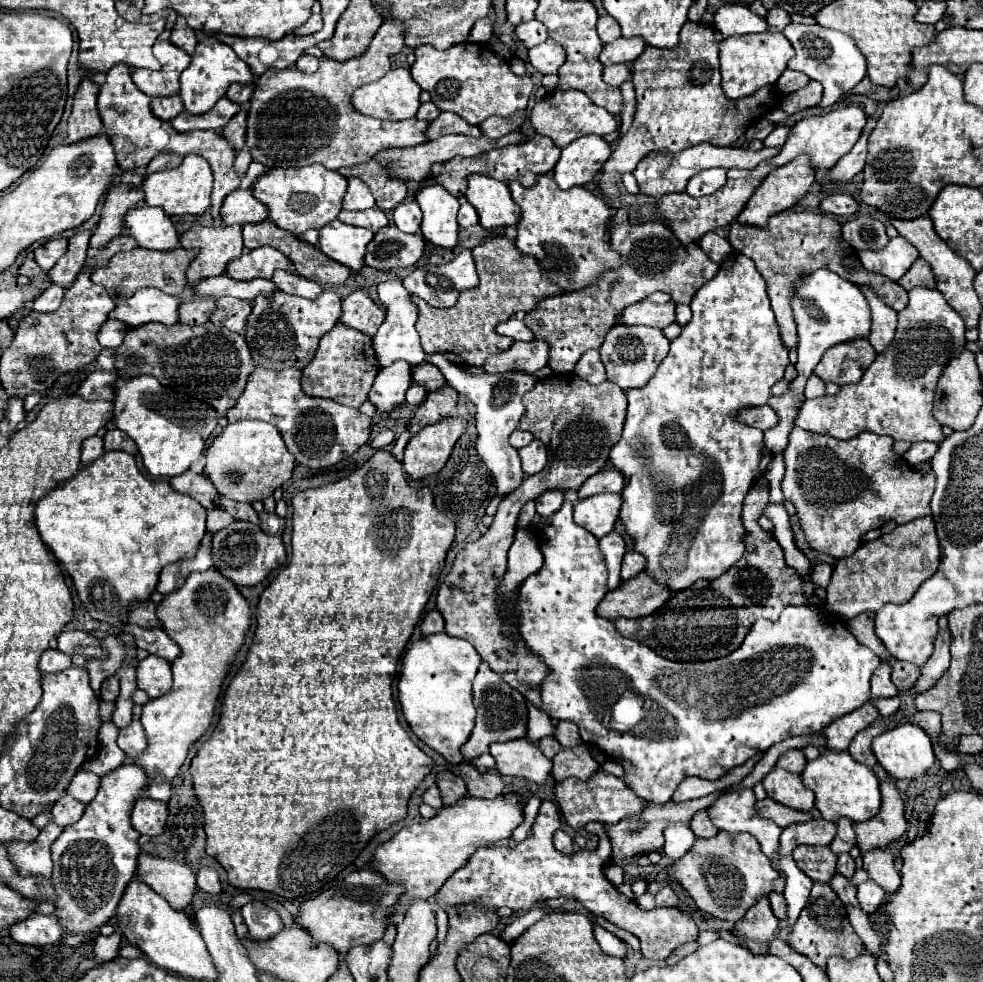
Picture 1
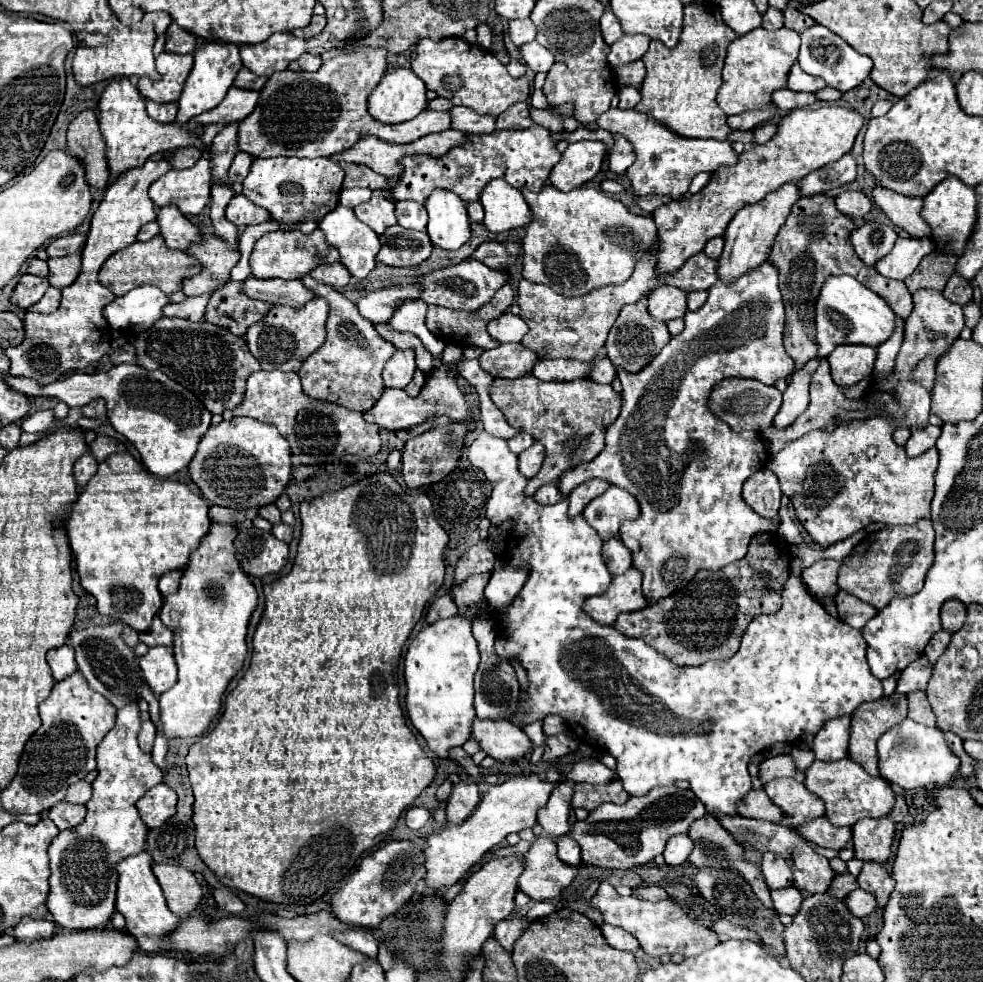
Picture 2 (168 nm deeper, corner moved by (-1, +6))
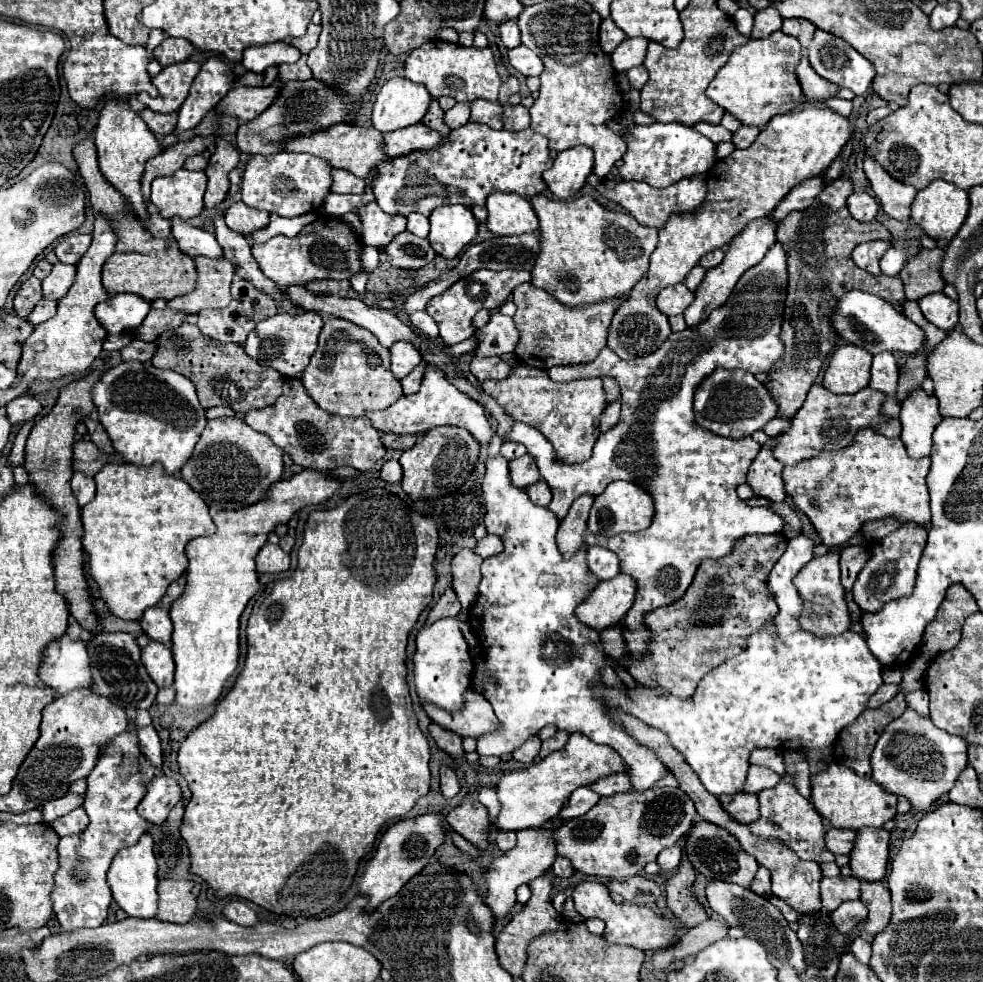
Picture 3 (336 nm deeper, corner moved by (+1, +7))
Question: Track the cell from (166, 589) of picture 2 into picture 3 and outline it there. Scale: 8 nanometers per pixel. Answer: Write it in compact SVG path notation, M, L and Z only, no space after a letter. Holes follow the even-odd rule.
M184 577L176 579L174 583L170 583L166 595L162 597L162 605L164 605L164 607L170 607L170 605L184 593L184 587L186 587L186 579L184 579Z

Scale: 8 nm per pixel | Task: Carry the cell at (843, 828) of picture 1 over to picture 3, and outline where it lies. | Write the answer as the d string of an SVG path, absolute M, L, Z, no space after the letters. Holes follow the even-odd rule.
M780 781L776 787L760 791L760 819L756 819L756 823L750 823L748 827L756 837L782 841L788 849L796 851L800 859L808 859L816 863L834 861L834 853L830 853L824 843L826 831L824 831L822 817L818 815L814 805L796 791L792 783Z

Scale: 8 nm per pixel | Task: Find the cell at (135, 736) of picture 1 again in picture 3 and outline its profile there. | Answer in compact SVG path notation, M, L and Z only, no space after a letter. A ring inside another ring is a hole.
M152 725L138 729L138 745L140 751L148 757L148 761L156 767L156 771L162 771L162 747L160 747L160 737Z

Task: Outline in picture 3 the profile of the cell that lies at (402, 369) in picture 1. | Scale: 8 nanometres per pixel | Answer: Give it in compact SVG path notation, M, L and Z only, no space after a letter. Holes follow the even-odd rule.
M406 341L394 343L390 347L390 355L392 355L392 373L398 379L406 377L422 361L420 351L412 343L406 343Z

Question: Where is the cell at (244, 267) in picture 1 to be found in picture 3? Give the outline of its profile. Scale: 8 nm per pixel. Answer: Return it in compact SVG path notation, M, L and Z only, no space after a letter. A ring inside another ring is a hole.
M324 215L324 219L316 219L314 223L306 225L294 239L276 235L264 245L252 245L252 255L262 273L286 289L290 285L306 285L314 279L350 279L364 269L360 263L360 247L362 243L356 239L348 223L338 217Z

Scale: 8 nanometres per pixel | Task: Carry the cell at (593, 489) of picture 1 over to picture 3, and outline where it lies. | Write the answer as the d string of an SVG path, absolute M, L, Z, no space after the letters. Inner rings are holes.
M590 495L578 497L572 503L568 515L560 521L556 543L558 543L564 559L570 559L576 551L580 551L580 547L584 547L582 535L586 531L586 521L588 521L592 501L594 501L594 497L590 497Z

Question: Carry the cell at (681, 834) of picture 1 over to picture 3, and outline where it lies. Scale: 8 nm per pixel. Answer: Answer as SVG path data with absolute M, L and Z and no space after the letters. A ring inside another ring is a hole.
M674 845L674 847L668 847L664 851L660 851L656 863L660 865L660 869L664 871L672 871L680 865L680 859L682 859L682 851L680 851L680 845Z

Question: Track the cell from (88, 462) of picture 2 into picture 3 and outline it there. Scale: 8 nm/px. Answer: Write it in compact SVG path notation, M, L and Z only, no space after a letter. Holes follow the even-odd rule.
M74 473L70 485L72 485L72 493L78 499L80 507L88 505L94 499L94 495L96 495L96 483L94 483L94 479L86 477L82 473Z

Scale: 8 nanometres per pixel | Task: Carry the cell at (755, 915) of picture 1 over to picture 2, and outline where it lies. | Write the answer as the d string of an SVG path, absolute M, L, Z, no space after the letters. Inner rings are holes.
M706 814L706 816L698 818L698 820L690 826L688 834L690 834L690 838L694 840L694 850L692 850L692 854L690 854L690 862L692 862L694 866L714 866L714 868L724 868L724 866L728 868L728 866L730 866L730 868L738 870L738 872L750 882L750 886L752 886L754 894L758 896L758 900L760 900L766 908L770 908L770 910L774 908L774 906L772 906L772 900L770 900L770 890L768 890L768 886L766 886L766 882L764 882L764 876L762 876L760 868L744 860L742 848L736 844L734 836L732 836L730 832L726 832L714 816Z

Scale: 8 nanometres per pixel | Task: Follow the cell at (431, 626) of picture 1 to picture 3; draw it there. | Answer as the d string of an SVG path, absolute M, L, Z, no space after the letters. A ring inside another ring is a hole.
M446 587L446 591L438 599L438 603L430 609L428 623L434 623L434 621L438 621L442 617L454 617L458 613L460 613L460 601L458 601L454 589L452 587Z

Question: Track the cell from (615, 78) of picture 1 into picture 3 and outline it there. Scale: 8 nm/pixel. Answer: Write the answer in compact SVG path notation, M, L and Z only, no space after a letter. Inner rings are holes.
M640 65L640 67L630 69L626 75L628 75L630 85L632 85L634 89L642 89L642 87L646 85L646 81L648 81L648 71L646 71L642 65Z

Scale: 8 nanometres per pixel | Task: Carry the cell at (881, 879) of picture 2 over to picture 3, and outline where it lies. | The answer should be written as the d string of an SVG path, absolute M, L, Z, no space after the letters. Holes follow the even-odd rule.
M864 881L860 901L864 901L866 907L868 907L866 933L878 935L890 923L890 915L892 915L890 891L886 889L884 883L866 883Z

